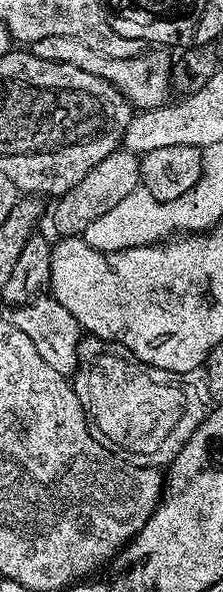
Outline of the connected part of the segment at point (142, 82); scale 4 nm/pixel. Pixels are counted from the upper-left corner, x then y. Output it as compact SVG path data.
M49 35L46 39L31 42L30 51L38 59L61 61L64 65L79 65L81 69L90 71L98 77L104 77L109 83L115 85L137 110L157 109L169 100L170 80L167 72L163 71L153 81L148 81L148 69L152 69L156 65L155 59L148 57L149 55L128 57L124 61L119 61L118 59L99 56L85 49L83 45L71 41L68 37L59 37L58 35Z

